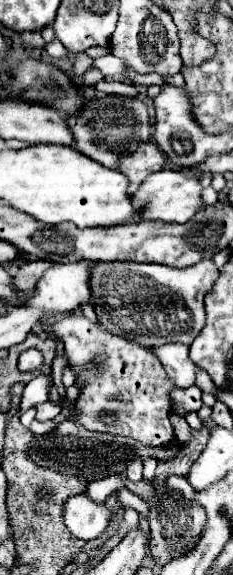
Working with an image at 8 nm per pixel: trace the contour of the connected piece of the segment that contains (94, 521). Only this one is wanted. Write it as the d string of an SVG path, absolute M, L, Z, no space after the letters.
M86 494L72 496L64 508L64 524L74 538L92 540L98 538L112 518L110 508L104 502L94 502Z

